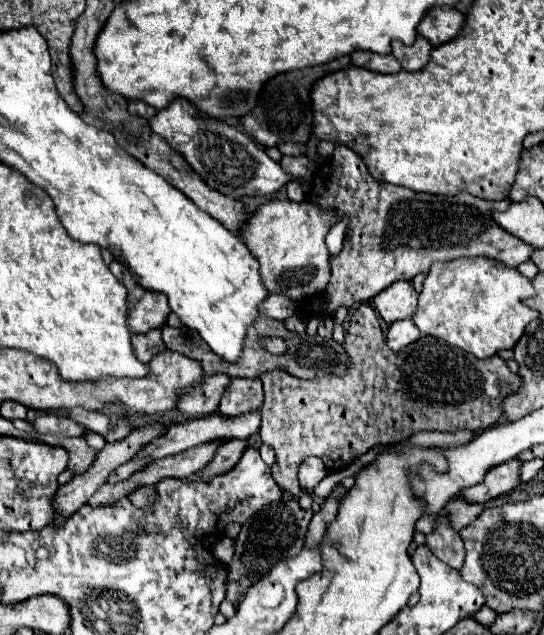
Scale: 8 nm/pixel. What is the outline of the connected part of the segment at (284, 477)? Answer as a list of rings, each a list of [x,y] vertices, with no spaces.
[[[361,304],[353,316],[345,334],[343,348],[351,360],[351,368],[343,376],[323,376],[319,380],[301,380],[289,376],[283,370],[265,372],[261,382],[265,388],[265,404],[261,408],[261,440],[275,448],[275,466],[271,466],[273,480],[291,496],[303,492],[297,482],[299,464],[307,456],[319,456],[327,470],[341,470],[349,466],[357,456],[365,454],[377,444],[395,444],[407,440],[417,430],[455,432],[467,430],[481,432],[495,424],[495,400],[503,400],[521,388],[519,374],[513,374],[507,364],[495,354],[487,360],[479,360],[459,348],[451,348],[431,336],[421,336],[401,352],[387,348],[379,328],[375,310],[369,304]]]

